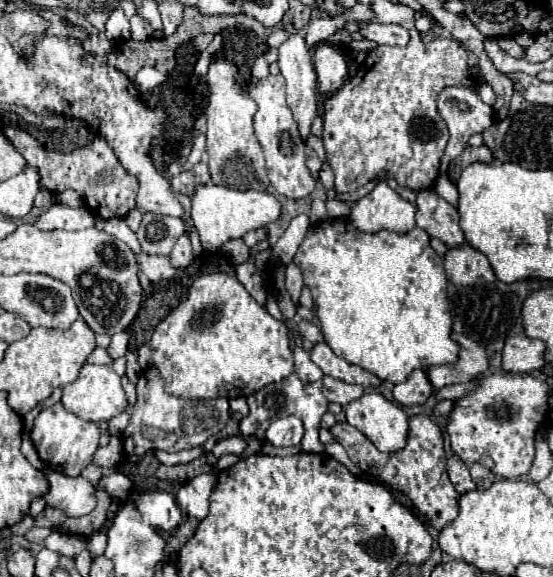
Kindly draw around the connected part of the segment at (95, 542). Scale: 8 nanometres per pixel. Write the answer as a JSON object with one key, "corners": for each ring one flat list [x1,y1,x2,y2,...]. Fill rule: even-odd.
{"corners":[[110,519,104,523,102,531,100,531,100,533,96,533,94,537,90,537,90,541,88,541,88,551,90,551,90,555,92,555,92,557,102,555,102,553,104,553,104,549,106,549,106,527,110,527]]}

